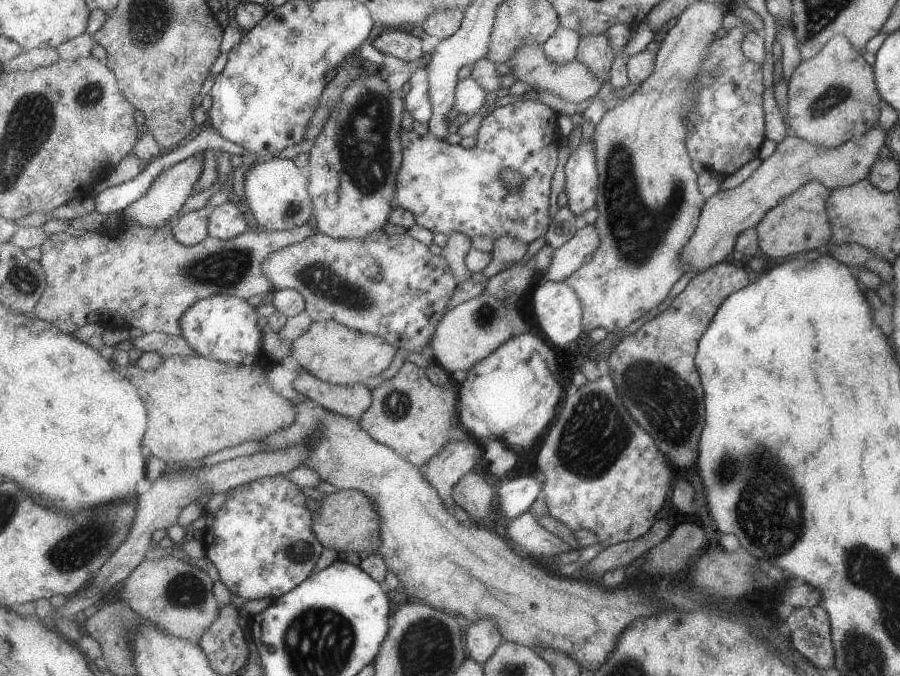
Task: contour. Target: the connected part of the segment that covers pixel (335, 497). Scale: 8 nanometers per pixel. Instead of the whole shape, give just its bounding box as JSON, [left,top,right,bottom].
[314,489,384,556]

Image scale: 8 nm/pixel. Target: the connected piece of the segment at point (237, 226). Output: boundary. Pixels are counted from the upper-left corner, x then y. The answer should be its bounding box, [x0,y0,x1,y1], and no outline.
[209,198,249,240]

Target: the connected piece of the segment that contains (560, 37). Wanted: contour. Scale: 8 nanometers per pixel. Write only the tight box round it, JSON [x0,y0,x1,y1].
[544,26,582,64]

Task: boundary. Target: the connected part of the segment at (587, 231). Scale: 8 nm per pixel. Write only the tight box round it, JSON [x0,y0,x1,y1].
[544,222,601,283]

